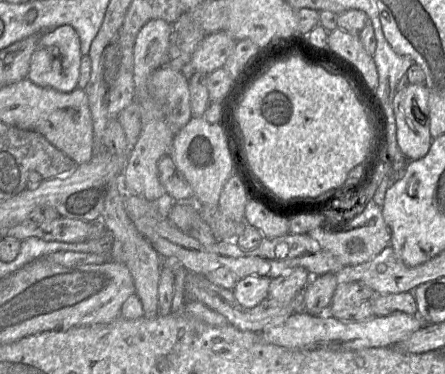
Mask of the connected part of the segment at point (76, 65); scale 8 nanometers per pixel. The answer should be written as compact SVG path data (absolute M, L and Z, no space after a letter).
M70 25L58 26L42 33L31 56L27 78L42 87L71 92L78 88L81 58L80 39L76 30Z

